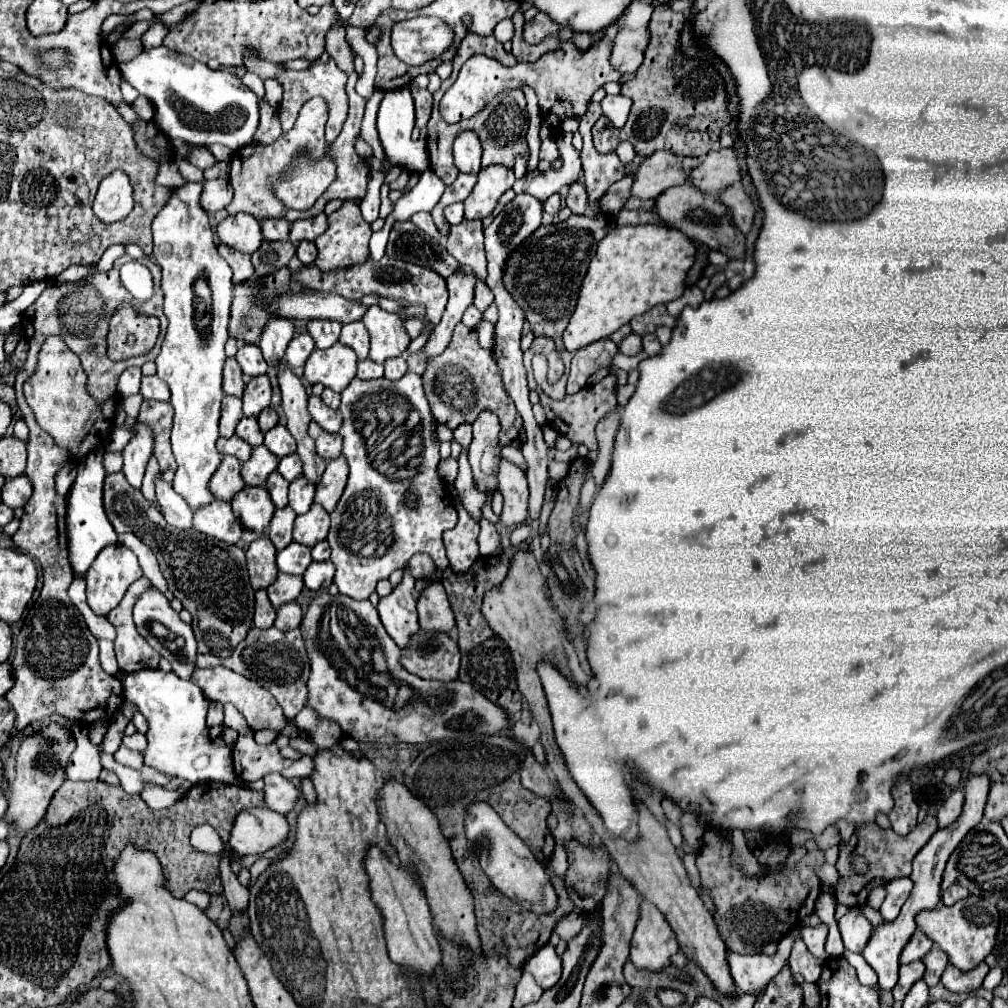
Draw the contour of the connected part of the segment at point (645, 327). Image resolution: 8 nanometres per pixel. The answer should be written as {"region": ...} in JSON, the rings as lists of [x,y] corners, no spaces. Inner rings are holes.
{"region":[[[657,305],[657,307],[653,307],[651,311],[635,317],[635,319],[631,321],[631,329],[633,329],[633,333],[637,333],[637,335],[655,333],[655,329],[661,327],[661,325],[667,325],[667,327],[671,327],[671,329],[677,325],[677,319],[667,313],[665,305]]]}

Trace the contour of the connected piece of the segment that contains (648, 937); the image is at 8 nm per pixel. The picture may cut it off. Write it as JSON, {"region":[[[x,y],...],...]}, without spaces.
{"region":[[[649,901],[639,905],[639,921],[631,939],[631,961],[639,969],[659,971],[679,951],[677,939],[665,917]]]}

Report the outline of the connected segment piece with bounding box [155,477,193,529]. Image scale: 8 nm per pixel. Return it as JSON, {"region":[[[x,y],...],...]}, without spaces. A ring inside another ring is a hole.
{"region":[[[161,477],[155,481],[155,494],[158,503],[161,503],[161,513],[165,517],[165,521],[171,527],[177,529],[191,529],[191,519],[193,519],[193,511],[189,509],[187,501],[175,492],[173,485],[163,481]]]}

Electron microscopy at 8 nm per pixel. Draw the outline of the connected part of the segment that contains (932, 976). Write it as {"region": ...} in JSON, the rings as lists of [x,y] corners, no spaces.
{"region":[[[937,945],[931,947],[931,951],[923,957],[923,963],[925,963],[925,973],[923,973],[923,981],[929,985],[929,987],[935,987],[941,979],[941,973],[945,971],[949,959],[947,959],[947,953],[943,953]]]}

